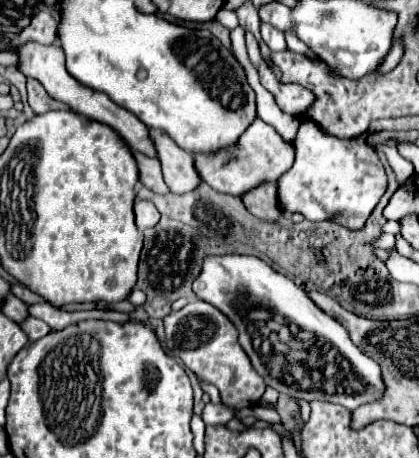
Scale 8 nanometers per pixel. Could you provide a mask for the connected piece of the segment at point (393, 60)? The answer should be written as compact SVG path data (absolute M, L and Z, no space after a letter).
M394 43L394 47L390 49L390 53L388 53L388 57L386 57L386 63L382 65L380 71L390 71L390 69L400 61L400 57L402 57L402 47L400 47L398 43Z

